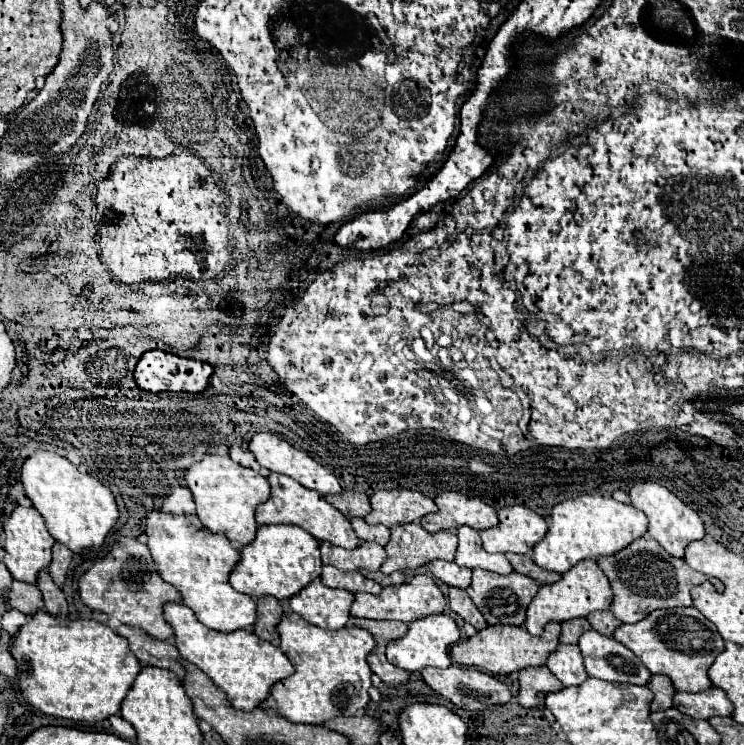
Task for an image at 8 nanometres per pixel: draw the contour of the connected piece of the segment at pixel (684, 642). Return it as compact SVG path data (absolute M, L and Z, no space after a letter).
M673 608L655 610L637 624L623 624L615 630L613 638L627 646L653 674L667 674L677 690L705 692L713 686L707 670L715 662L717 654L725 650L725 642L717 628L697 608Z

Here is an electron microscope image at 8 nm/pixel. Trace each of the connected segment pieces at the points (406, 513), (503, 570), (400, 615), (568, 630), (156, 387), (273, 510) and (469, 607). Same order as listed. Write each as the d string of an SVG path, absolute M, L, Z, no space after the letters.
M379 490L371 496L371 514L365 516L367 524L409 524L421 520L425 514L437 512L431 498L413 490Z
M459 526L457 538L459 538L459 548L457 548L457 554L455 554L457 566L465 566L465 568L471 568L471 570L481 568L481 570L489 570L489 572L495 572L495 574L511 574L513 572L513 566L509 564L509 560L503 554L485 552L485 548L481 544L479 530Z
M417 574L405 586L387 586L379 596L373 594L355 594L355 602L351 606L353 618L371 618L371 620L399 620L399 622L415 622L419 618L431 614L443 614L447 608L447 600L433 578Z
M577 618L573 622L561 624L561 644L577 644L581 634L591 630L591 624L585 618Z
M149 350L137 362L135 382L137 382L137 388L141 388L145 392L189 392L189 394L199 394L207 388L211 374L213 374L213 368L205 362L187 360L187 358L181 358L181 356L175 356L171 352L163 352L163 350Z
M271 474L269 484L271 484L271 498L265 504L257 506L259 524L293 524L307 530L317 540L331 542L333 546L341 546L347 550L359 546L359 538L353 532L351 522L337 508L333 508L321 494L317 494L315 490L305 490L299 482L283 474Z
M449 588L449 608L453 612L457 612L465 622L469 622L471 626L475 626L477 630L483 630L487 626L483 614L473 606L473 600L467 596L465 590L455 590L455 588Z

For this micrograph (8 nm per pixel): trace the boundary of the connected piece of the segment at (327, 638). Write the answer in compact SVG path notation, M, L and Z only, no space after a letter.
M299 614L285 616L277 626L281 636L281 650L295 666L295 674L277 682L271 690L271 698L277 702L277 710L289 720L299 724L325 724L337 716L355 716L369 704L371 668L367 656L375 650L375 638L357 626L345 626L345 630L323 630Z

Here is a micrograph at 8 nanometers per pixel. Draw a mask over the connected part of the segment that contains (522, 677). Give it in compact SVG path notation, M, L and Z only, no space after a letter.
M529 668L519 672L519 704L525 708L537 708L543 710L543 700L537 700L537 694L551 694L559 692L563 684L549 672L549 668Z

